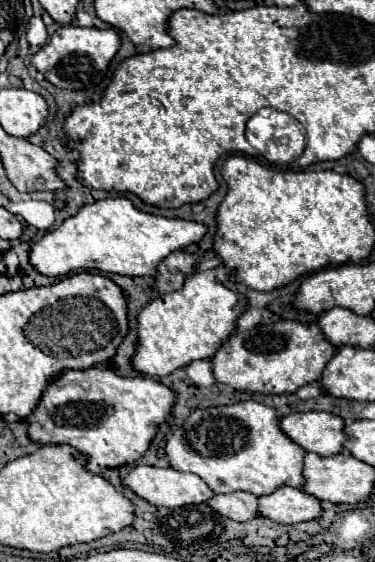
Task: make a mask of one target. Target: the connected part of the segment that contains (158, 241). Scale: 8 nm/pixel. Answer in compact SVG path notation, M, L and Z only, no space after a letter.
M127 197L101 199L85 205L77 215L65 219L57 229L33 243L29 261L49 277L61 277L71 271L103 271L117 275L155 275L159 263L173 251L199 243L207 227L187 219L169 219L153 213L139 211Z

